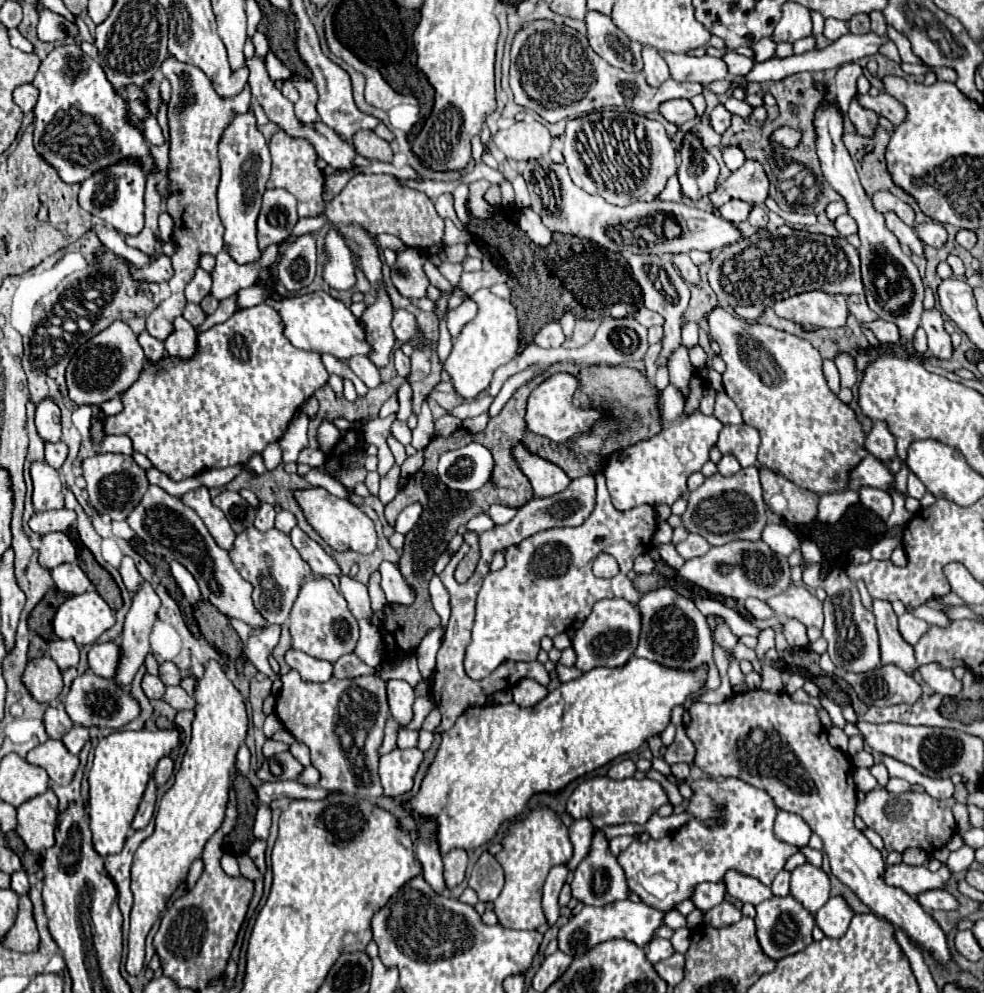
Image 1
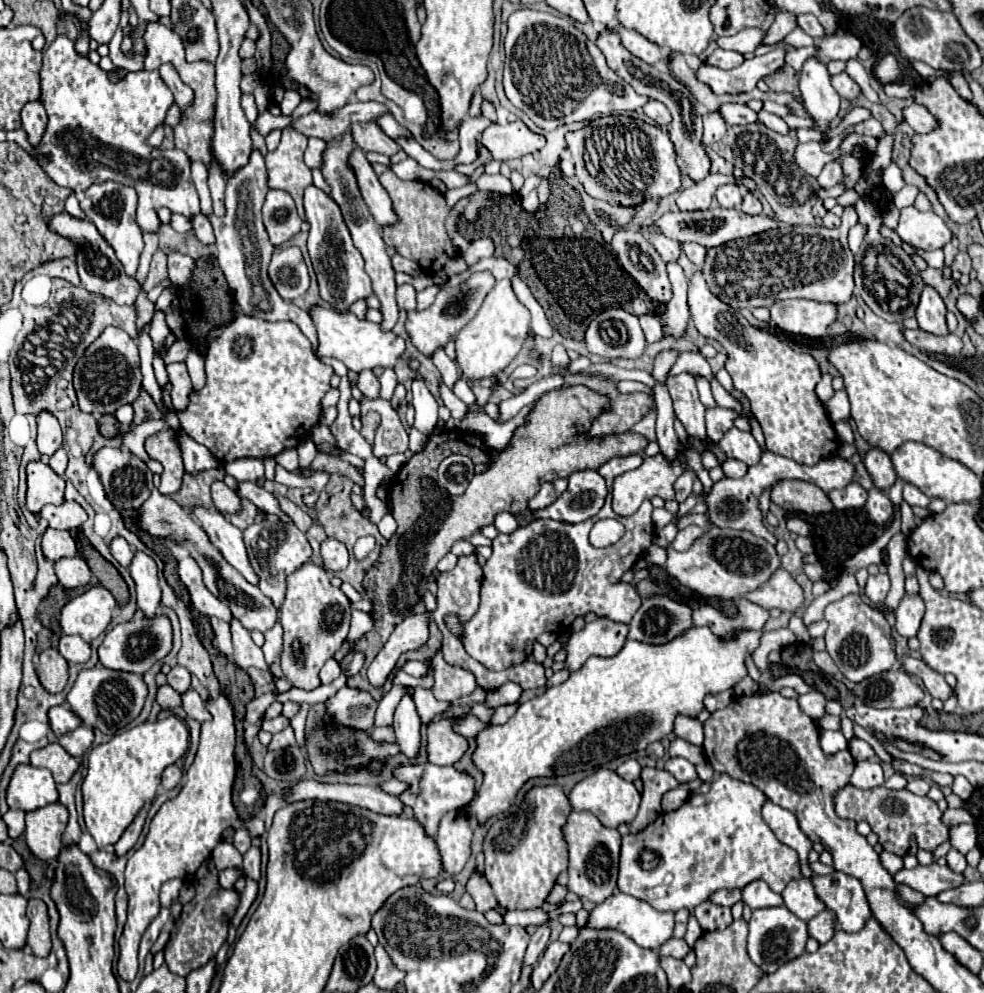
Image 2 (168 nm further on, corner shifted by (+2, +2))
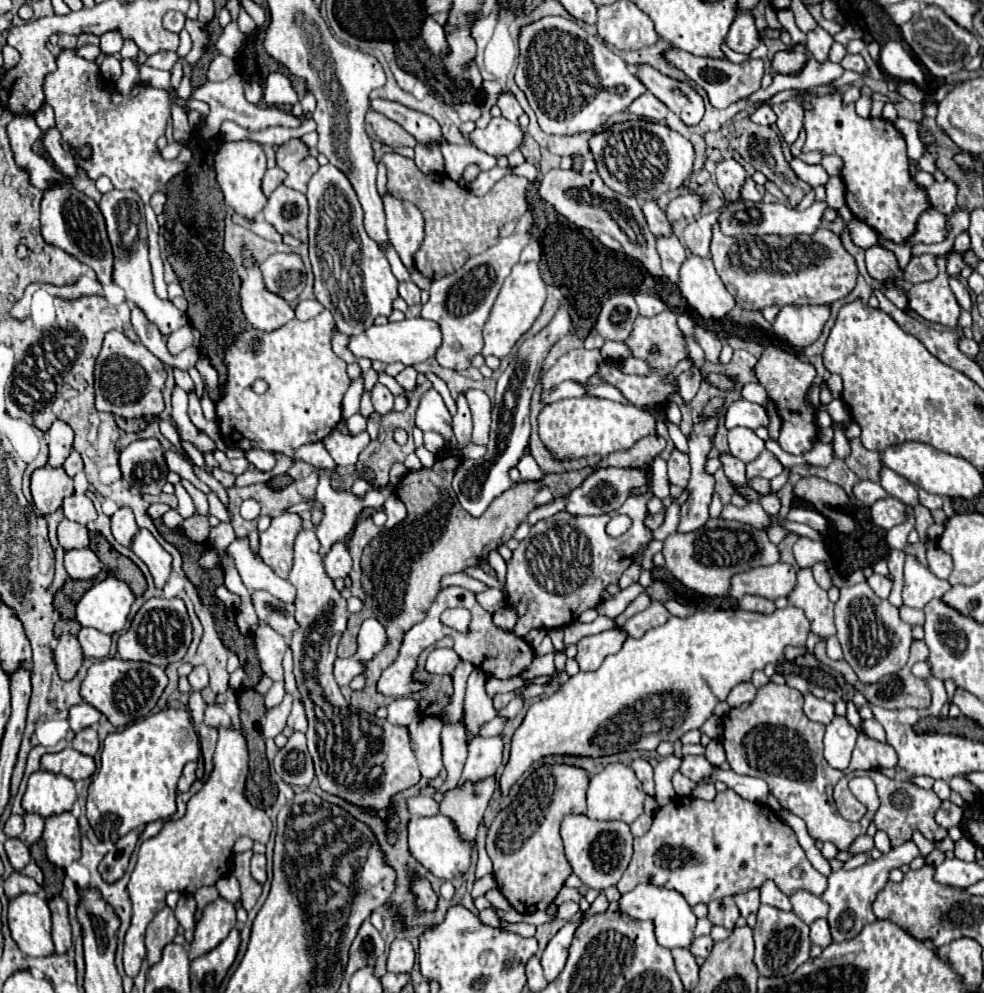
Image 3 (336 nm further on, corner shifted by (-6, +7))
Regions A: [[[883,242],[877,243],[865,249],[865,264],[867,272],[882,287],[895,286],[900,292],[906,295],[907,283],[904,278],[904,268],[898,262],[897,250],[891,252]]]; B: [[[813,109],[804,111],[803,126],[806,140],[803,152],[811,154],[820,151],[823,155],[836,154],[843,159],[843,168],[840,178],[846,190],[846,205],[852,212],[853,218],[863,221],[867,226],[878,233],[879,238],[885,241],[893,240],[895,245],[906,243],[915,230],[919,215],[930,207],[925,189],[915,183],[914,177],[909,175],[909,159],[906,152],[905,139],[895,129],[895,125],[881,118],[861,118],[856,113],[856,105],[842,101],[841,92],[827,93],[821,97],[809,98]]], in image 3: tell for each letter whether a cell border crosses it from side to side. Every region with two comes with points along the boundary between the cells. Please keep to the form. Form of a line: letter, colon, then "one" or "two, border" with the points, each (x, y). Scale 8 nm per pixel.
A: one
B: one

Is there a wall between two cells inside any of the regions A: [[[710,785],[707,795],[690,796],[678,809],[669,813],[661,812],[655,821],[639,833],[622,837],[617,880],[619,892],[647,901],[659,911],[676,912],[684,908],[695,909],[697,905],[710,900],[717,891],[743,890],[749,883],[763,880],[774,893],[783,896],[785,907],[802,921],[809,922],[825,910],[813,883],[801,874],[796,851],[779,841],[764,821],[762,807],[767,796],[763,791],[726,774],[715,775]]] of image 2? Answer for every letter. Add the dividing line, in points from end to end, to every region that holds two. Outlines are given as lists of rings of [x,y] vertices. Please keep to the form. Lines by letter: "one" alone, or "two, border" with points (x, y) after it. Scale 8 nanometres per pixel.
A: two, border (801, 875), (799, 878), (791, 880), (779, 893)

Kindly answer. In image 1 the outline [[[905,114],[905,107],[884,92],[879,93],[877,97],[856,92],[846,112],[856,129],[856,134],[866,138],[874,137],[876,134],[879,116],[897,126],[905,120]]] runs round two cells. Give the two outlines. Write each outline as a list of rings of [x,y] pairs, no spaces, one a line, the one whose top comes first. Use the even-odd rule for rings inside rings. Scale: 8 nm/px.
[[[856,92],[854,99],[861,104],[864,109],[869,109],[876,113],[877,116],[885,117],[894,126],[900,125],[905,120],[906,110],[897,99],[888,95],[888,93],[881,92],[876,96],[868,94],[861,95]]]
[[[854,98],[851,101],[846,115],[852,121],[856,134],[862,135],[866,138],[874,137],[878,128],[879,116],[869,109],[861,107],[860,103]]]

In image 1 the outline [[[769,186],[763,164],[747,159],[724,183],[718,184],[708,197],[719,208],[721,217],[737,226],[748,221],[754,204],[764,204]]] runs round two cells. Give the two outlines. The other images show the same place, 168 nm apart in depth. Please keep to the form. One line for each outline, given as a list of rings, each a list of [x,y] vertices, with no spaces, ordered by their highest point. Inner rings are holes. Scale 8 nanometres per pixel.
[[[747,159],[724,183],[718,184],[708,197],[716,207],[721,207],[731,199],[739,199],[752,205],[764,204],[769,186],[770,181],[763,164]]]
[[[731,199],[728,203],[724,203],[719,208],[721,217],[729,220],[730,223],[739,225],[744,221],[748,221],[749,213],[752,209],[752,204],[739,199]]]

